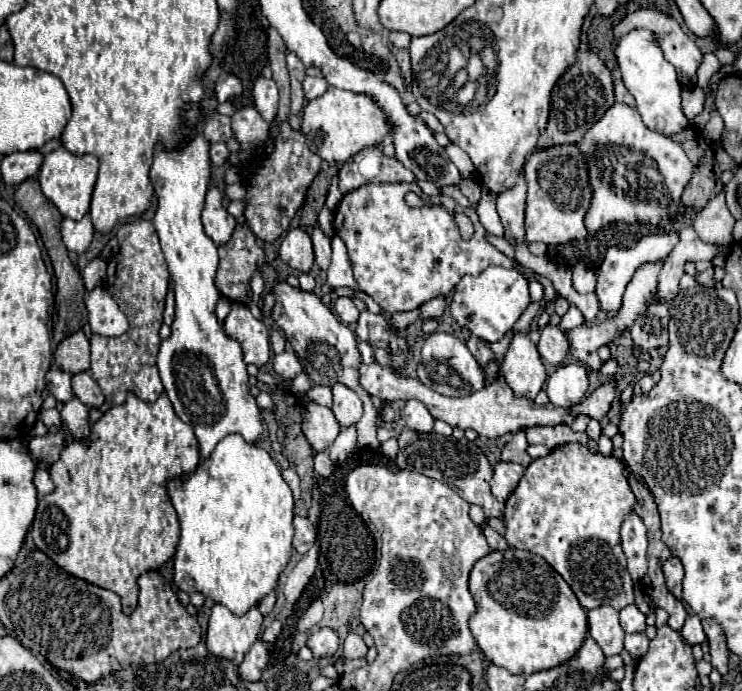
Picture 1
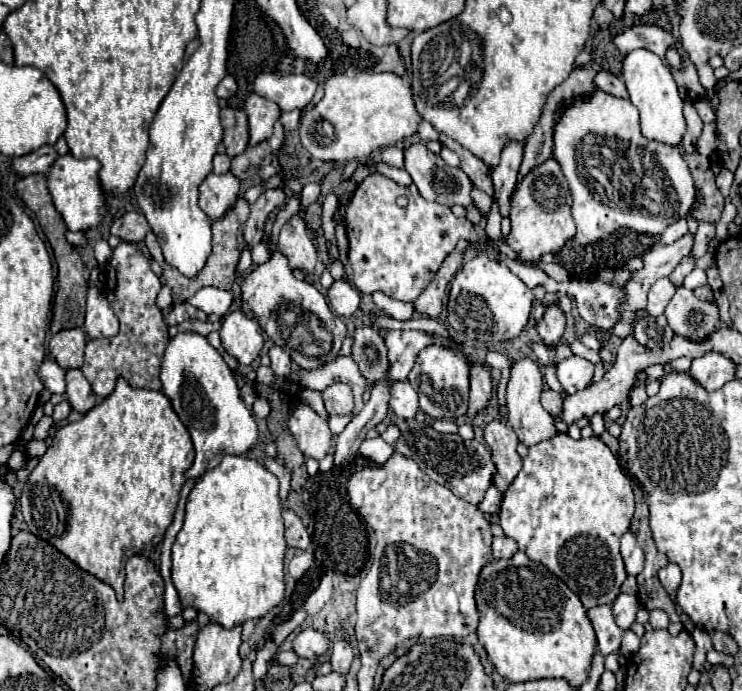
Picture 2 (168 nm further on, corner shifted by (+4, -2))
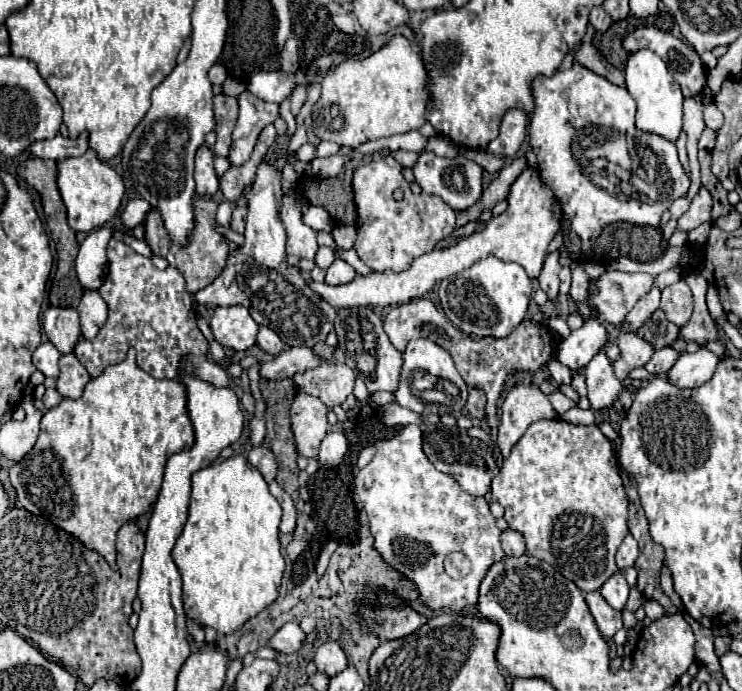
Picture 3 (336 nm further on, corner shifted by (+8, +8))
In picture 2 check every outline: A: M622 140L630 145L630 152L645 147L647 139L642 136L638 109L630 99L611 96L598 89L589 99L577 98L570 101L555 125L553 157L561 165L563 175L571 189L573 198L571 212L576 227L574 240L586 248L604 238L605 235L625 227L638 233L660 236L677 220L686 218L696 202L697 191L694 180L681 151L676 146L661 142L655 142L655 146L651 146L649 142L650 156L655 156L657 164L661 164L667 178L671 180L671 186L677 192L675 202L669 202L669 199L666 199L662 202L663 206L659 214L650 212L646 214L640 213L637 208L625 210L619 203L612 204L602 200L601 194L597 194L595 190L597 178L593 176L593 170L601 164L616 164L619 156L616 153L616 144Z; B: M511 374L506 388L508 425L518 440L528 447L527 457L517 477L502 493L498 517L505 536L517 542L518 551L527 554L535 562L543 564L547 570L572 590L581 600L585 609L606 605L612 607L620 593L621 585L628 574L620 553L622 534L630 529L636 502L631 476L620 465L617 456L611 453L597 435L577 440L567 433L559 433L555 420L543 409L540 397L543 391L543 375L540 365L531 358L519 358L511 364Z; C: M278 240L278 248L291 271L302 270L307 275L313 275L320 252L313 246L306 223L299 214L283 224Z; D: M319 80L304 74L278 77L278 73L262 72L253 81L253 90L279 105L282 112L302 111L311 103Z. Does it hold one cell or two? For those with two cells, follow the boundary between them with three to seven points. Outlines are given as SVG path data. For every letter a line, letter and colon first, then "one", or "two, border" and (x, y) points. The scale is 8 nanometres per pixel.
A: one
B: two, border (560, 433), (548, 440), (539, 441), (528, 447)
C: one
D: one

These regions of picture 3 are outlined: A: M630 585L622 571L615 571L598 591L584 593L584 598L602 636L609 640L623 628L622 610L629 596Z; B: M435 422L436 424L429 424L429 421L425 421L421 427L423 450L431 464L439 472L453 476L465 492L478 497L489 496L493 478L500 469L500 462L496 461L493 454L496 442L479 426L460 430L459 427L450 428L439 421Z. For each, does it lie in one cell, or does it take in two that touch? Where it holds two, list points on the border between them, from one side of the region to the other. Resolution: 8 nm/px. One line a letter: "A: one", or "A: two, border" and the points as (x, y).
A: two, border (598, 590), (600, 595), (613, 608), (621, 611)
B: one

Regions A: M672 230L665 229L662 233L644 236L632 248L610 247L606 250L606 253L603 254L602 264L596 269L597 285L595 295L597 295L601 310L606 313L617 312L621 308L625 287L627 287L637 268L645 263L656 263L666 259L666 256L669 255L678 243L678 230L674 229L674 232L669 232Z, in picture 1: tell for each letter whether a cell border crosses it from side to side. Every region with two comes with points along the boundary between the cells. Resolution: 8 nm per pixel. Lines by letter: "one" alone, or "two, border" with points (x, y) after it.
A: one

